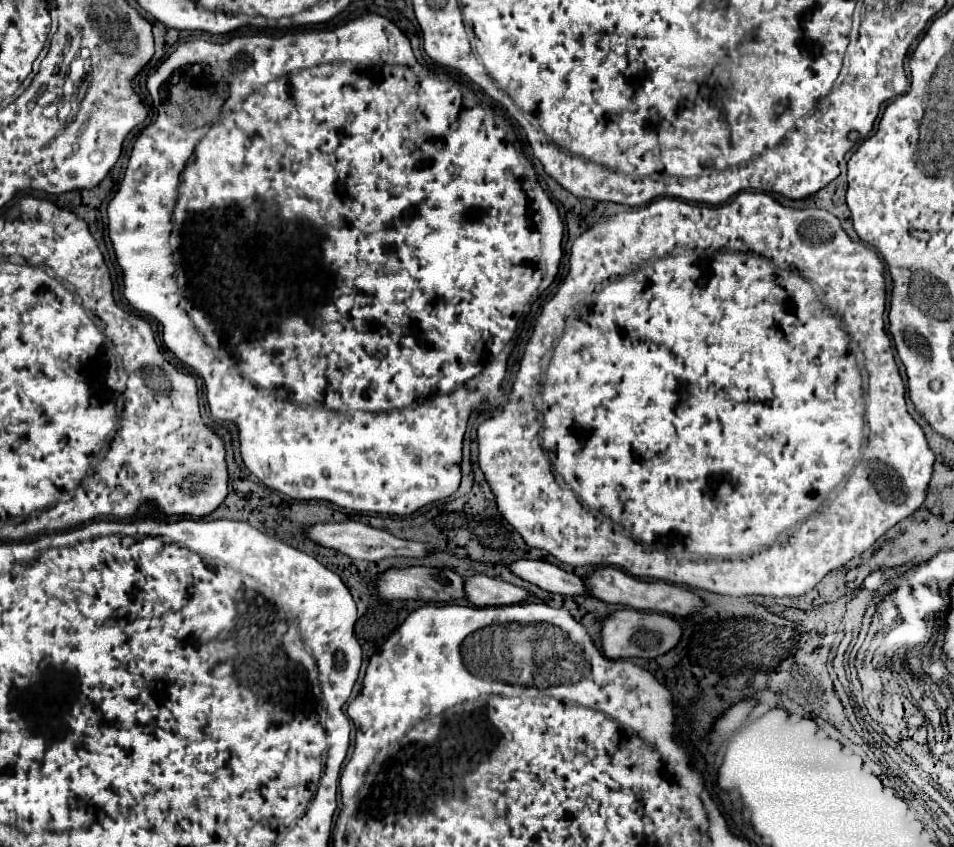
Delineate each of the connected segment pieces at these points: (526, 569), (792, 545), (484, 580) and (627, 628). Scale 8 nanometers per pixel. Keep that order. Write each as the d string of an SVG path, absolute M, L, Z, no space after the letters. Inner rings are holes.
M517 560L509 564L511 572L519 578L537 584L539 588L563 596L585 596L589 594L585 580L573 572L565 572L547 560Z
M739 192L739 194L737 194L737 196L735 196L735 198L733 198L733 200L731 200L731 202L727 202L727 204L719 204L719 206L705 206L705 204L689 204L689 202L683 202L683 200L675 200L675 198L659 198L659 200L655 200L655 202L651 202L651 204L649 204L649 206L647 206L647 208L643 208L643 210L635 210L635 212L619 212L619 214L615 214L615 216L611 216L611 218L609 218L609 220L605 220L605 222L597 222L597 224L595 224L595 226L591 226L591 228L587 228L587 230L585 230L585 232L583 232L583 234L581 234L581 236L579 236L579 238L577 238L577 240L575 240L575 242L573 242L573 248L571 248L571 258L569 258L569 274L567 274L567 276L565 276L565 280L563 280L563 284L561 284L561 288L559 288L559 290L557 290L557 294L555 294L555 296L553 296L553 298L551 298L551 300L549 300L549 302L547 302L547 304L545 304L545 306L543 306L543 310L541 310L541 314L539 314L539 318L537 318L537 324L535 324L535 330L533 330L533 334L531 334L531 338L529 338L529 342L527 342L527 346L525 346L525 352L523 352L523 358L521 358L521 364L519 364L519 372L517 372L517 380L515 380L515 384L513 384L513 390L511 390L511 394L509 394L509 398L507 398L507 404L505 404L505 406L503 406L503 410L501 410L501 412L499 412L499 414L497 414L497 416L491 416L491 418L489 418L489 420L485 420L485 422L481 422L481 426L479 426L479 430L477 430L477 442L479 442L479 468L481 468L481 470L483 470L483 474L485 474L485 480L487 480L487 482L489 482L489 488L491 488L491 492L493 492L493 496L495 496L495 504L497 504L497 508L499 508L499 512L501 512L501 514L503 514L503 516L505 516L505 520L507 520L507 522L509 522L509 524L511 524L511 526L513 526L513 528L515 528L515 530L517 530L517 532L519 532L519 534L521 534L521 538L523 538L523 540L525 540L525 544L527 544L527 546L531 546L531 548L539 548L539 550L545 550L545 552L549 552L549 554L551 554L551 556L555 556L555 558L557 558L557 560L559 560L559 562L563 562L563 564L569 564L569 566L615 566L615 568L623 568L623 570L625 570L625 572L627 572L627 574L631 574L631 576L635 576L635 578L655 578L655 580L663 580L663 582L671 582L671 584L687 584L687 586L691 586L691 588L699 588L699 590L709 590L709 592L717 592L717 594L727 594L727 596L755 596L755 594L763 594L763 596L777 596L777 598L783 598L783 596L795 596L795 598L797 598L797 596L803 596L803 594L807 594L807 592L809 592L809 590L813 590L813 588L815 588L815 586L817 586L817 584L819 584L819 582L821 582L821 580L823 580L823 578L825 578L825 576L827 576L827 574L829 574L829 572L831 572L831 570L835 570L835 568L841 568L841 566L845 566L845 564L847 564L847 562L849 562L849 560L851 560L851 558L855 558L855 556L859 556L859 554L863 554L863 552L865 552L865 550L867 550L867 548L869 548L869 546L871 546L871 544L873 544L873 542L875 542L875 540L877 540L877 538L879 538L879 536L883 536L883 534L885 534L885 532L887 532L887 530L889 530L889 528L893 528L893 526L895 526L895 524L897 524L897 522L901 522L901 520L903 520L903 518L909 518L909 516L913 516L913 514L915 514L915 512L917 512L917 510L919 510L919 508L921 508L921 504L923 504L923 502L925 502L925 496L927 496L927 490L929 490L929 480L931 480L931 476L933 476L933 462L935 462L935 454L933 454L933 452L931 452L931 450L929 450L929 446L927 446L927 440L925 440L925 434L923 434L923 430L921 430L921 426L919 426L919 424L917 424L917 422L915 422L915 420L913 420L913 418L911 418L911 414L909 414L909 412L907 412L907 404L905 404L905 386L903 386L903 380L901 380L901 374L899 374L899 368L897 368L897 364L895 364L895 356L893 356L893 350L891 350L891 340L889 340L889 336L887 336L887 334L885 334L885 322L883 322L883 312L885 312L885 268L883 268L883 264L881 264L881 260L879 260L879 256L877 256L877 254L875 254L875 250L871 250L871 248L867 248L867 246L865 246L865 244L859 244L859 242L853 242L853 240L851 240L851 238L849 238L849 236L847 236L847 232L845 232L845 230L843 230L843 228L841 228L841 222L839 222L839 218L835 218L835 216L833 216L833 214L831 214L831 212L827 212L827 210L817 210L817 208L807 208L807 210L795 210L795 208L789 208L789 206L783 206L783 204L779 204L779 202L775 202L775 200L773 200L773 198L771 198L771 196L769 196L769 194L763 194L763 192ZM820 290L821 290L821 292L822 292L822 293L823 293L823 304L827 304L827 306L829 306L829 308L831 308L831 310L833 310L833 312L835 312L835 314L837 314L837 316L841 316L841 318L843 318L843 322L845 322L845 328L847 328L847 332L849 332L849 336L847 336L847 332L845 332L845 330L843 330L843 324L841 324L841 318L837 318L837 316L835 316L835 314L833 314L833 312L831 312L831 310L829 310L829 308L827 308L827 306L823 306L823 304L821 304L821 300L819 300L819 298L817 298L817 294L815 294L815 292L817 292L817 293L818 293L818 294L820 294ZM589 298L591 298L591 302L587 302L587 310L583 310L583 312L577 312L577 314L575 314L575 316L571 316L571 314L573 314L573 310L575 310L575 304L577 304L577 302L579 302L579 300L589 300ZM551 348L553 348L553 354L551 354L551 362L549 362L549 368L547 368L547 372L545 372L545 378L543 378L543 382L541 382L541 398L543 398L543 432L541 432L541 436L539 436L539 412L537 412L537 408L535 408L535 404L533 404L533 398L535 398L535 396L537 396L537 390L539 390L539 376L541 376L541 374L543 374L543 368L545 368L545 360L547 360L547 354L549 354L549 352L551 352ZM671 378L677 378L677 382L681 382L681 384L671 384ZM557 476L561 476L561 478L563 478L563 482L565 482L565 484L567 484L567 488L561 488L561 486L559 486L559 484L557 484L557 480L555 480L555 478L557 478ZM585 506L589 506L589 508L593 508L593 510L597 510L597 512L601 512L601 514L603 514L603 516L605 516L605 518L611 518L611 520L613 520L613 522L617 522L617 524L621 524L621 526L623 526L623 530L625 530L625 532L629 532L629 534L631 534L631 536L623 536L623 534L611 534L611 528L609 528L609 524L607 524L607 522L605 522L605 520L599 520L599 518L595 518L595 516L593 516L593 514L591 514L591 512L587 512L587 508L585 508ZM787 532L793 532L793 534L791 534L791 538L789 538L789 542L787 542L787 544L785 544L785 546L783 546L783 544L779 544L779 542L781 542L781 536L783 536L783 534L787 534Z
M483 574L465 578L465 592L467 592L467 602L475 606L503 606L503 604L511 606L511 604L521 604L529 598L529 592L525 588Z
M631 608L611 614L601 630L603 652L609 658L657 658L671 652L679 644L681 634L683 630L677 618L655 612L639 612Z

